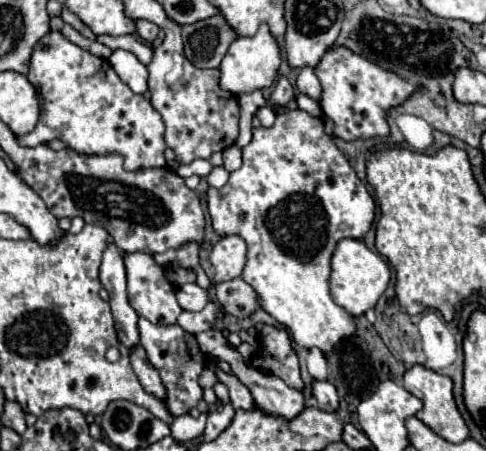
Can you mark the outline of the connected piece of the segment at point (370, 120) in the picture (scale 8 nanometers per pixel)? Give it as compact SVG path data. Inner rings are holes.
M337 46L323 56L323 60L315 66L315 74L321 82L321 108L327 118L333 120L333 134L341 140L353 142L359 138L375 138L389 136L387 114L391 108L401 106L411 98L415 90L421 90L421 84L411 84L407 78L381 68L379 64L367 60L365 56Z

